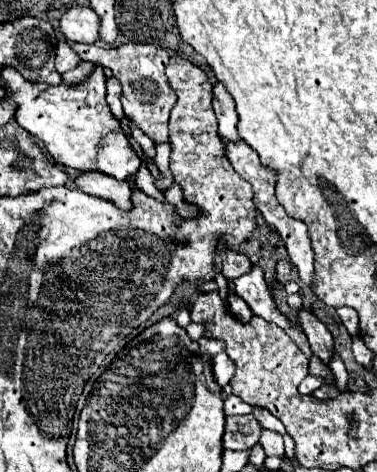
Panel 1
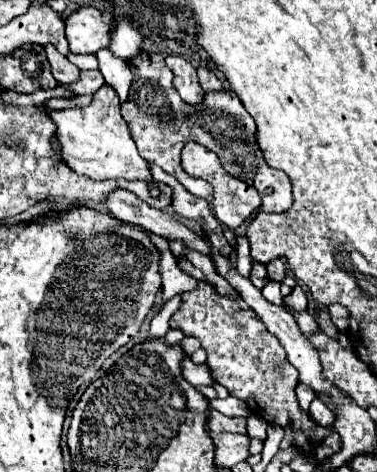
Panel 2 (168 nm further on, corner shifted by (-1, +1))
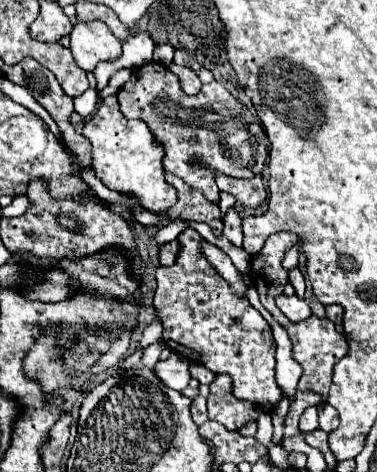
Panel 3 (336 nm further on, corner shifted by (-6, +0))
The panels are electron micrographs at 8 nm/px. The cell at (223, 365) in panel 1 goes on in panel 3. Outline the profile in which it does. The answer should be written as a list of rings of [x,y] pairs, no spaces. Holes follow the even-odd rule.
[[[171,354],[169,360],[165,362],[157,362],[155,364],[155,376],[167,386],[167,388],[173,388],[173,390],[183,390],[187,388],[189,384],[189,364],[187,360],[179,358],[177,354]]]

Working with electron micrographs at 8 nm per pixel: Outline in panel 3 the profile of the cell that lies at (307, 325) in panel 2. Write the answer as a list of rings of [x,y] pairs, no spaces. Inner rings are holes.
[[[281,294],[281,296],[275,298],[275,302],[277,302],[279,310],[291,322],[301,322],[301,320],[305,320],[305,318],[311,316],[311,308],[307,306],[307,302],[303,298],[299,300],[299,296],[285,296],[285,294]]]

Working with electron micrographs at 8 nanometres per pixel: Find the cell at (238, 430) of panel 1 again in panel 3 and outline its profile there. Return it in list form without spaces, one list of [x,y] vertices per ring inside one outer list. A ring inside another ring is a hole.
[[[227,374],[215,376],[209,390],[211,390],[207,396],[209,418],[223,424],[227,430],[237,430],[243,424],[257,420],[257,416],[261,414],[261,408],[255,406],[255,402],[233,398],[231,378]]]

